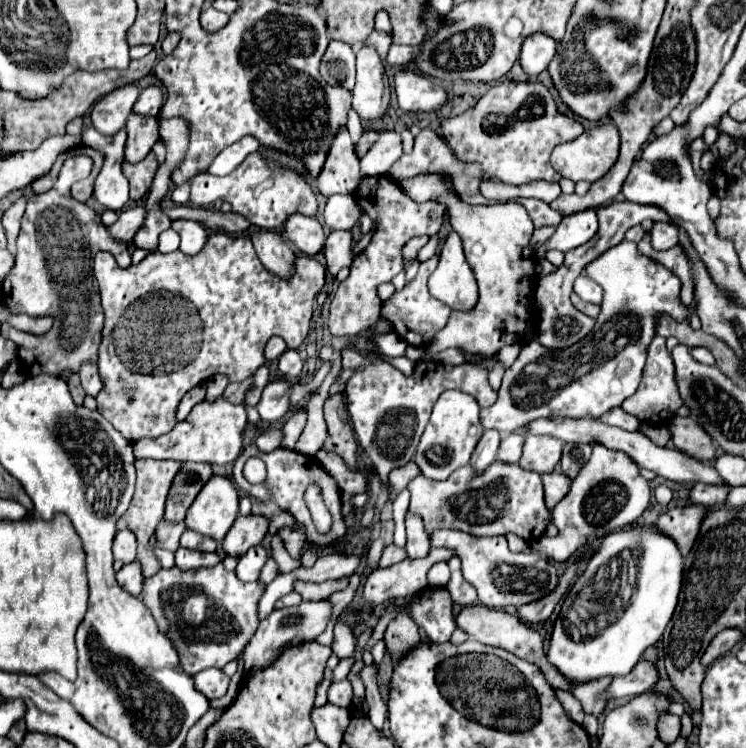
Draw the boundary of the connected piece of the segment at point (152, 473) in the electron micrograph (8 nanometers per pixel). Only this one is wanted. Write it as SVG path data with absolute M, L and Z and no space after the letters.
M137 460L135 462L135 468L137 468L137 490L135 490L135 496L131 500L131 506L129 510L117 520L117 530L123 530L123 528L129 528L135 532L137 536L137 562L141 564L141 572L143 572L143 578L151 578L155 576L159 570L161 570L161 564L153 552L153 548L149 546L149 538L153 536L155 528L159 526L161 518L163 518L163 508L165 508L165 498L167 498L167 492L169 492L169 486L179 470L179 462L173 462L173 460Z

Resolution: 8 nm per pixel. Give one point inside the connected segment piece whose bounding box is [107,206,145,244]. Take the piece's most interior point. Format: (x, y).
(129, 220)

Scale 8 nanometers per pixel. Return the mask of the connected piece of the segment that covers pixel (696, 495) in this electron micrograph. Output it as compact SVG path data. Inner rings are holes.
M695 484L689 502L701 506L723 506L729 496L729 486L725 484Z

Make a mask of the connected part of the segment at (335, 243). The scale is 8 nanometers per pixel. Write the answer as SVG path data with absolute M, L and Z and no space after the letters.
M335 230L329 232L327 242L325 242L325 258L327 258L327 268L335 276L341 268L349 268L353 262L351 254L351 232L349 230Z

